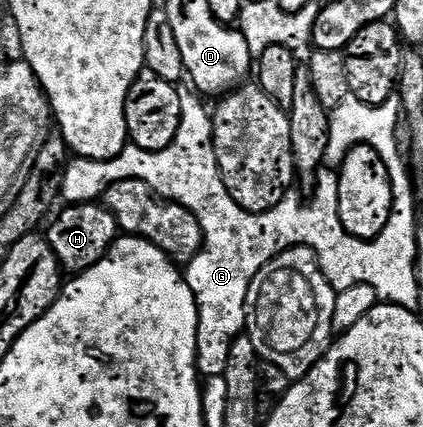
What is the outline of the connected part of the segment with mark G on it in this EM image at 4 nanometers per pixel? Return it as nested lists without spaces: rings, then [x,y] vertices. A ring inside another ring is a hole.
[[[178,88],[178,95],[182,101],[182,117],[178,134],[169,147],[147,151],[131,143],[119,156],[109,161],[72,158],[64,173],[61,197],[69,205],[90,204],[100,200],[116,182],[139,179],[150,185],[158,197],[187,207],[187,211],[199,219],[205,243],[199,255],[195,255],[195,259],[184,266],[183,276],[197,304],[197,370],[208,379],[225,375],[231,343],[235,343],[235,339],[246,332],[248,288],[266,263],[287,249],[308,247],[316,253],[323,275],[334,289],[337,285],[337,269],[333,269],[329,261],[341,261],[341,249],[345,249],[345,245],[337,245],[337,241],[345,241],[348,232],[341,233],[341,229],[337,229],[338,174],[329,167],[320,170],[310,205],[304,205],[297,191],[291,191],[275,208],[265,213],[248,213],[239,207],[239,203],[231,199],[217,166],[210,106],[205,106],[205,101],[192,88]]]

